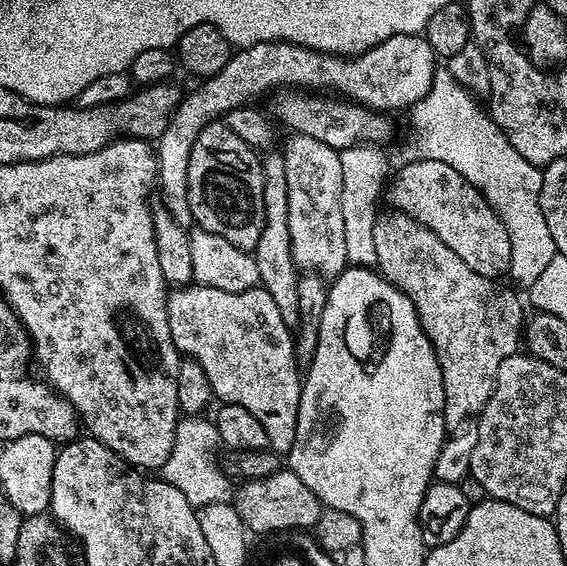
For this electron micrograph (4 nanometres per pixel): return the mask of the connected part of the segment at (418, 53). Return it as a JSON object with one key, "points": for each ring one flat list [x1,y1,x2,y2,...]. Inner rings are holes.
{"points":[[396,34,392,38,384,38,376,46,372,46,366,52,360,52,357,56,333,56,330,52,317,52,311,48,305,48,299,44,286,44,283,40,272,42,260,42,247,48,238,48,231,55,230,60,216,74,205,77,191,92,187,91,178,104,178,109,172,114,172,122,168,122,164,134,156,142,158,154,158,179,157,187,162,187,161,205,165,207,180,226,189,229,194,224,192,210,188,202,188,158,192,142,204,130,206,124,221,121,226,113,233,108,241,108,249,105,257,96,271,90,305,90,311,94,337,94,339,97,352,100,355,104,362,104,366,108,372,108,383,114,394,114,397,108,409,109,428,94,432,86,432,78,436,71,436,57,432,46,428,46,425,35]]}

